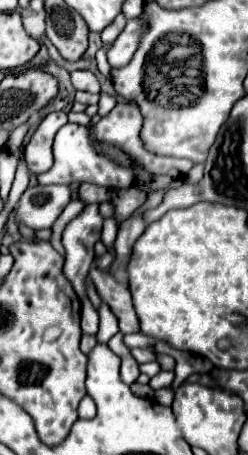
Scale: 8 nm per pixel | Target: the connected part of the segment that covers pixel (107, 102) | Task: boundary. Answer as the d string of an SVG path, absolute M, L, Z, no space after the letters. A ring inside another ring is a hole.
M100 93L100 101L98 101L98 113L104 117L106 113L110 113L112 111L112 107L116 105L116 97L112 97L112 95L108 95L108 93Z

